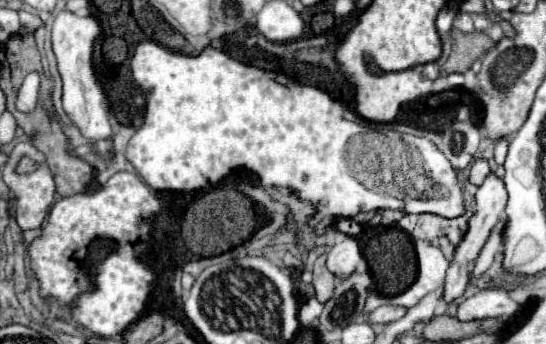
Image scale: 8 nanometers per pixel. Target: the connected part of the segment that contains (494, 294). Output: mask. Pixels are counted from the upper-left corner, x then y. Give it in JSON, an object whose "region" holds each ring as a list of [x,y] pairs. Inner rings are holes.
{"region":[[[481,290],[479,294],[467,298],[459,310],[459,320],[481,320],[481,318],[499,318],[507,320],[519,310],[519,304],[509,298],[505,290]]]}

